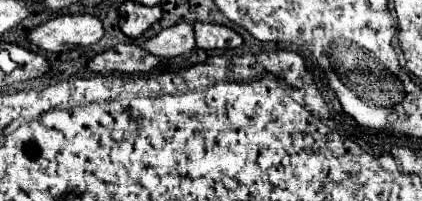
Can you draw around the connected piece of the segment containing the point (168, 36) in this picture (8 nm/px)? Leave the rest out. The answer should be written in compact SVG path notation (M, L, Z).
M180 23L168 29L162 29L156 37L148 39L142 43L144 49L150 53L156 53L158 57L180 57L196 49L196 39L194 39L194 27L190 23Z

